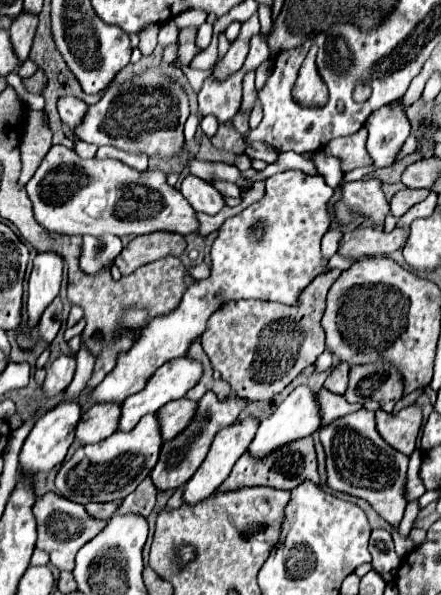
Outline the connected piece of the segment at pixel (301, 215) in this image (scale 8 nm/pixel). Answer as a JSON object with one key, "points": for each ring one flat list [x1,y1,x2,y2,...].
{"points":[[284,171,284,173,278,173,270,179,266,179,264,197,260,201,252,203,242,213,234,215,232,219,226,219,222,223,222,227,218,229,218,237,214,239,214,243,210,247,210,259,212,259,210,277,200,279,194,285,190,285,182,297,182,301,178,303,178,307,172,313,152,319,150,325,142,331,140,339,132,345,132,349,118,357,114,371,110,371,106,375,106,379,94,391,88,393,88,397,94,403,104,403,104,401,122,403,132,393,138,393,140,389,144,389,144,385,148,383,148,377,152,377,152,373,156,373,156,369,160,365,164,365,172,359,184,357,188,353,190,343,194,343,196,339,200,339,204,335,208,317,212,313,216,313,218,309,222,309,230,301,264,299,264,301,278,301,284,305,296,305,302,289,306,289,310,285,310,281,314,277,318,277,320,273,330,271,328,261,320,253,320,239,330,229,330,223,332,223,332,217,328,211,328,201,332,197,332,193,334,193,334,189,328,187,322,177,312,177,302,171]]}

